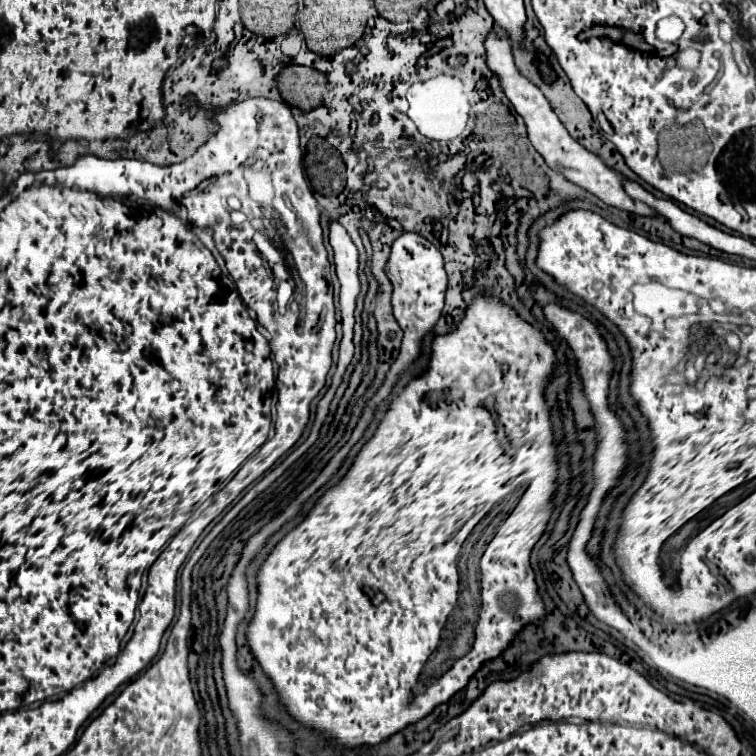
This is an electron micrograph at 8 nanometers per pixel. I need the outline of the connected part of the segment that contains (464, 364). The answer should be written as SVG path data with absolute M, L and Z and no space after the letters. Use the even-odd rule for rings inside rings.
M478 296L474 304L468 306L466 318L456 326L454 332L446 336L436 336L436 340L432 342L432 358L430 358L428 372L408 382L404 392L390 404L382 422L378 424L376 434L360 450L348 474L334 488L328 488L324 492L324 496L318 500L318 504L308 514L308 518L302 524L298 524L294 530L290 530L278 542L272 554L266 558L266 562L258 572L258 604L256 604L254 620L246 632L246 638L254 658L260 662L260 666L272 678L276 690L280 692L286 710L298 722L318 728L326 736L332 736L340 746L354 748L358 744L378 744L388 736L392 736L394 732L402 730L404 726L424 718L426 714L432 712L434 706L446 702L450 696L462 690L468 684L468 678L482 666L482 662L490 660L488 650L492 650L492 658L496 658L500 650L504 650L508 642L512 642L512 638L526 622L536 622L542 618L544 604L538 596L534 572L530 568L530 552L546 530L546 522L552 512L550 500L556 488L556 470L558 470L556 448L550 430L548 408L544 406L544 398L542 398L546 378L552 372L552 366L554 366L554 348L544 340L544 336L536 328L526 324L506 304L494 298ZM416 386L420 386L422 390L420 396L414 396ZM488 396L496 398L494 414L498 418L498 424L504 428L506 434L504 438L496 436L496 422L490 410L484 408L484 400ZM504 500L506 502L516 500L516 502L512 504L512 512L504 518L504 522L500 522L500 528L490 542L488 542L488 514L470 532L470 536L448 536L452 534L452 530L464 530L464 518L472 518L472 514L476 514L480 506L488 506L488 510L492 510L496 504L502 504ZM364 586L384 592L386 600L374 606L368 594L362 592Z

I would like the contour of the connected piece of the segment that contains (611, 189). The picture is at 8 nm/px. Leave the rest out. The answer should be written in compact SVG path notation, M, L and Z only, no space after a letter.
M488 36L486 40L486 52L488 52L488 68L500 76L502 80L502 90L504 94L510 98L514 110L524 118L526 128L528 128L528 138L534 144L534 148L544 156L544 160L548 162L548 166L556 172L560 172L564 178L568 178L570 182L578 184L580 188L592 192L594 196L598 196L602 202L640 214L640 216L654 216L654 210L650 210L646 204L632 200L624 188L622 188L622 180L618 174L614 174L600 158L596 158L596 154L592 154L590 150L586 150L582 144L578 144L574 138L570 138L570 134L566 132L566 128L562 126L562 122L558 120L558 116L554 114L550 102L546 100L546 96L540 92L538 86L534 86L532 82L528 82L514 66L512 60L512 46L506 38L498 38L498 36Z

